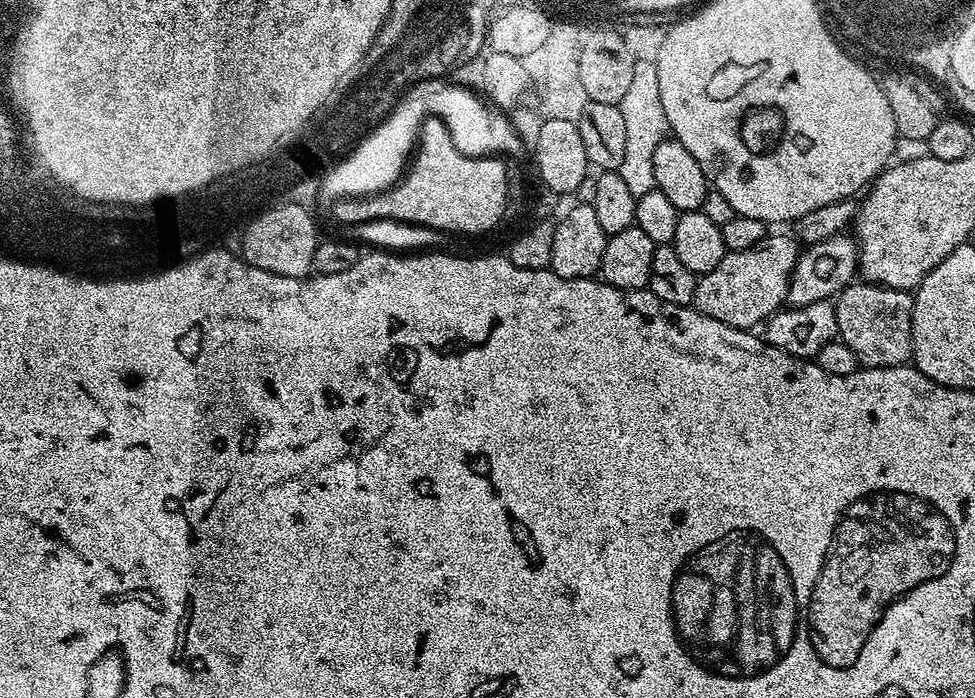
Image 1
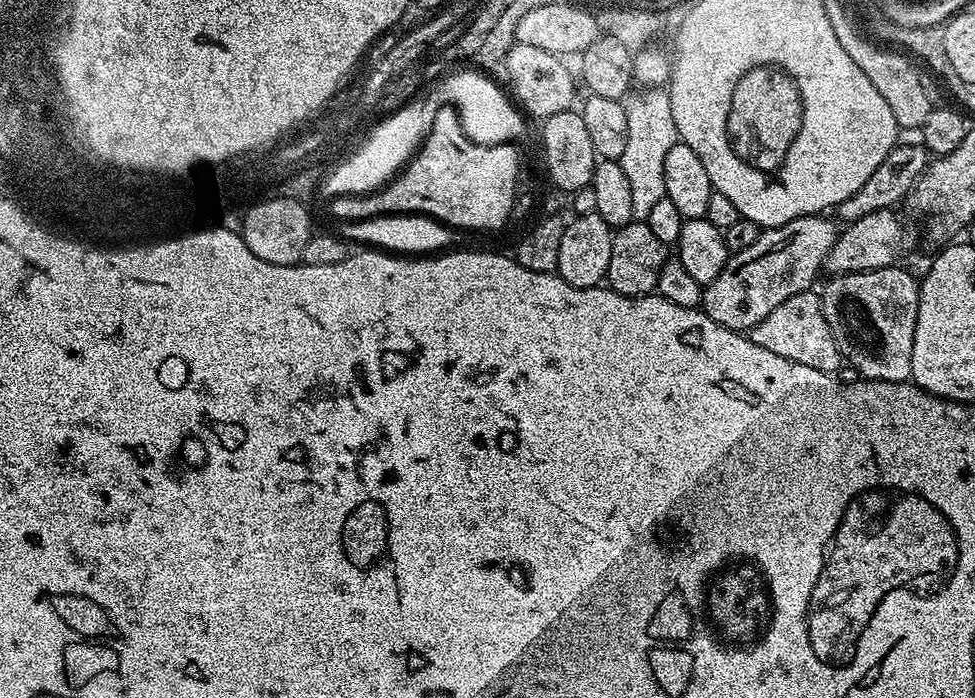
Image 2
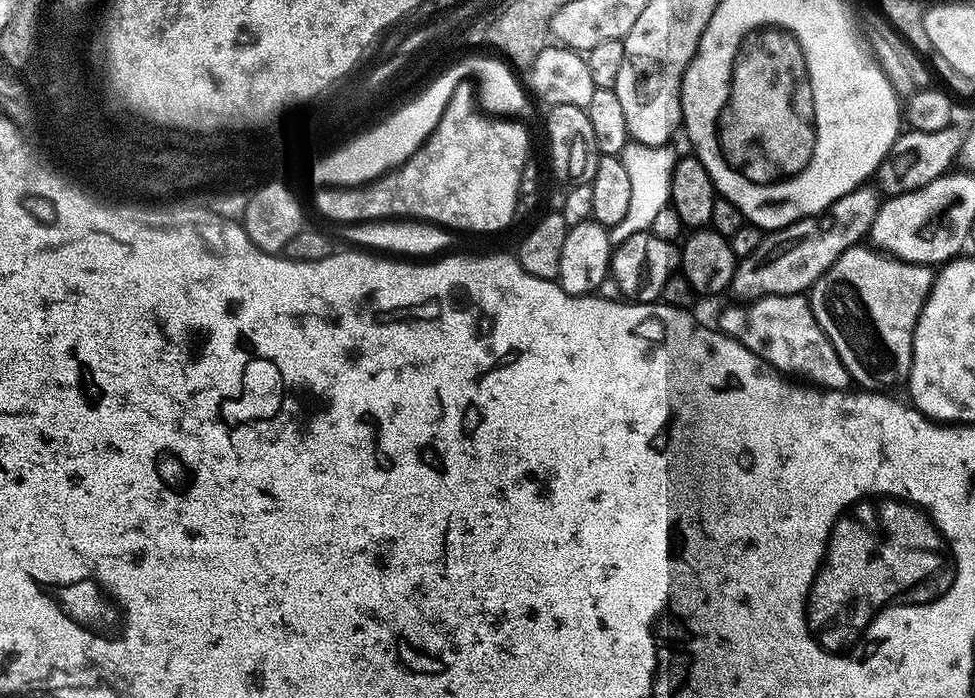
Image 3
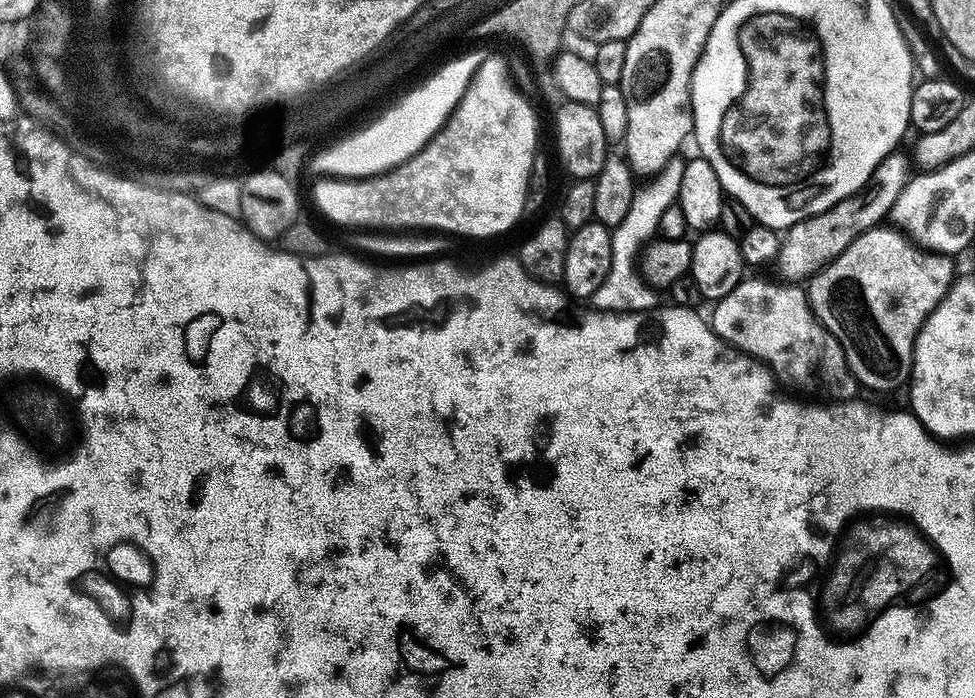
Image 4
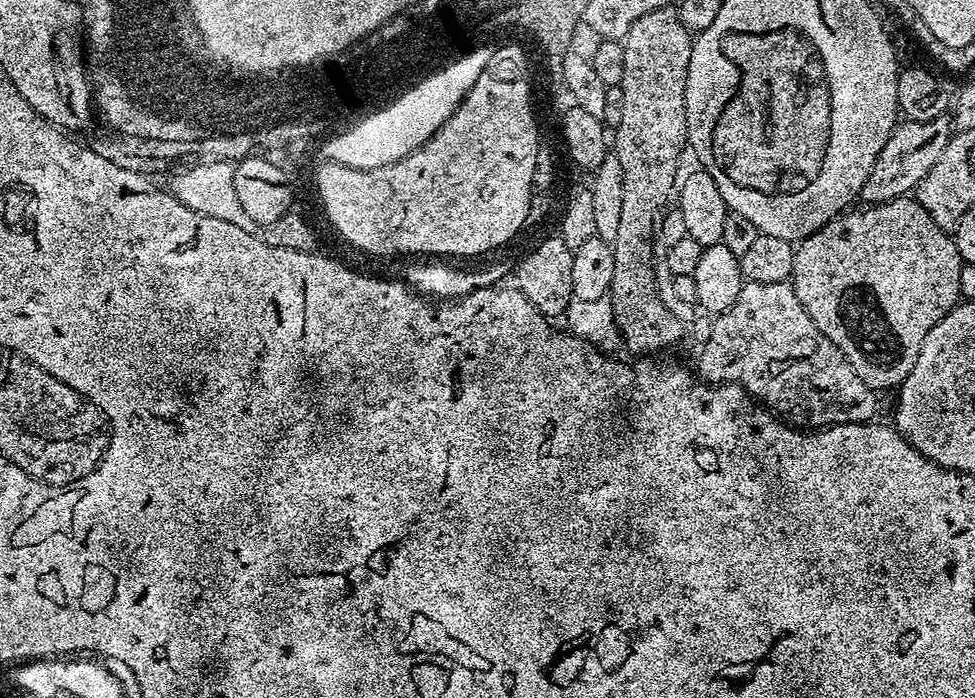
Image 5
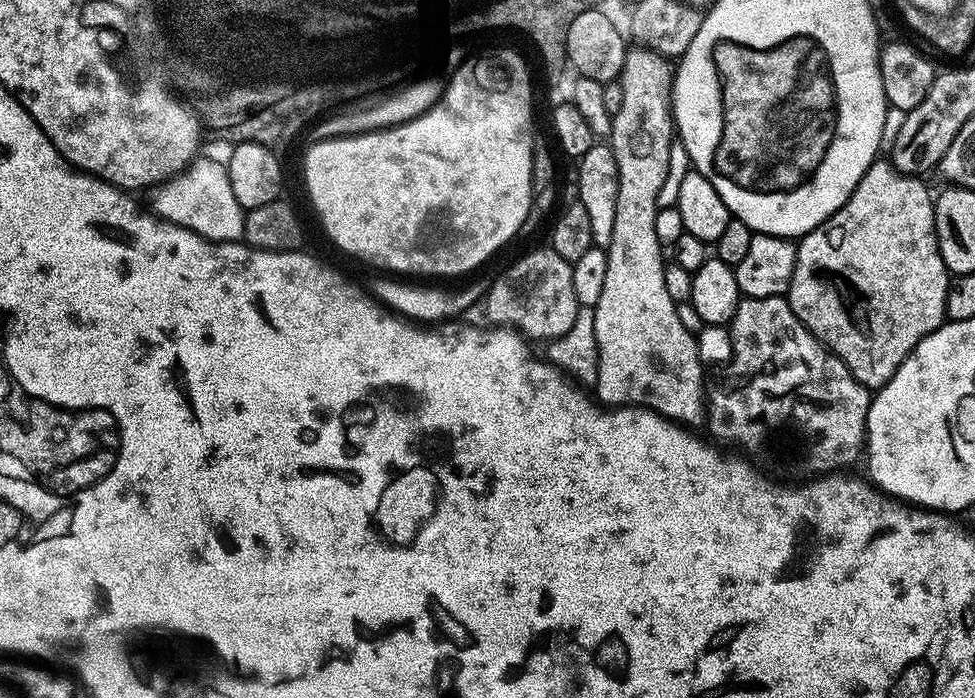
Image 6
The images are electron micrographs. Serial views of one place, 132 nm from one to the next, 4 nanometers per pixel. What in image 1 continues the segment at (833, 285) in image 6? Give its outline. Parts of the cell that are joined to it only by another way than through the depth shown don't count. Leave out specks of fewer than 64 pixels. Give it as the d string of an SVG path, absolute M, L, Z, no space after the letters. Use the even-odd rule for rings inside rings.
M853 282L835 297L838 336L865 368L893 368L912 360L912 292Z

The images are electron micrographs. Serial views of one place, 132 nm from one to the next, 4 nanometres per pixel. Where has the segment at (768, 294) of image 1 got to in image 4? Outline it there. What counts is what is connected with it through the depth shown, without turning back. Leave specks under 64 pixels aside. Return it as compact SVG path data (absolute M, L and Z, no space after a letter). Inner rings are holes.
M903 150L891 152L854 194L787 229L783 233L780 252L774 261L775 267L780 267L780 272L784 275L781 277L788 282L807 281L824 265L838 258L838 254L842 254L842 250L846 250L846 246L850 246L850 242L854 242L857 236L883 225L889 219L894 202L898 202L898 194L902 194L913 175L914 164L909 153Z

